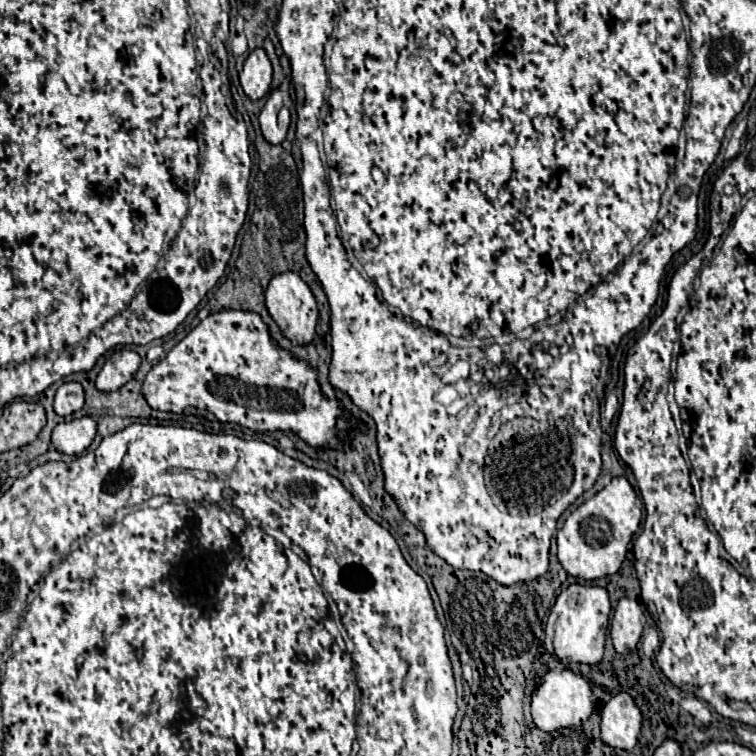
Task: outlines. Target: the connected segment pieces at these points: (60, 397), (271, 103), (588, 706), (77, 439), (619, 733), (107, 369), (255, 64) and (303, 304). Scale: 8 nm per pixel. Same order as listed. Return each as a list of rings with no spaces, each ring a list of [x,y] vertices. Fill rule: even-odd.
[[[64,382],[54,396],[54,412],[62,418],[70,418],[72,412],[82,410],[84,390],[78,382]]]
[[[274,88],[260,112],[260,128],[270,144],[280,144],[286,138],[290,126],[290,92]]]
[[[568,668],[548,670],[540,680],[540,686],[532,692],[532,718],[534,718],[534,724],[544,732],[582,726],[590,718],[592,710],[594,710],[594,704],[592,704],[590,684],[582,678],[580,672],[574,672]]]
[[[82,416],[78,420],[56,424],[52,430],[50,444],[62,454],[76,456],[90,446],[94,436],[96,436],[96,422],[90,416]]]
[[[628,692],[612,696],[602,712],[602,740],[612,748],[632,750],[642,728],[642,712]]]
[[[116,350],[110,354],[102,366],[102,370],[96,376],[96,388],[102,392],[112,392],[124,386],[138,370],[140,356],[132,350]]]
[[[256,48],[248,54],[244,68],[240,72],[240,84],[248,98],[258,100],[268,94],[272,82],[272,64],[264,52],[264,48]]]
[[[282,272],[270,280],[270,284],[266,288],[266,308],[286,338],[290,338],[298,344],[308,344],[314,340],[316,320],[318,320],[316,298],[314,298],[310,286],[296,272]]]

